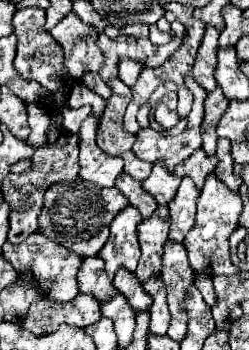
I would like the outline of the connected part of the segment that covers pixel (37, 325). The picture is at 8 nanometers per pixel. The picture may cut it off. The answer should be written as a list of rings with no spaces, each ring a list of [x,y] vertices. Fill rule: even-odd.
[[[78,294],[72,302],[54,302],[40,298],[28,310],[24,328],[32,334],[50,334],[58,330],[62,322],[70,322],[78,328],[86,328],[100,320],[100,304],[90,294]]]

